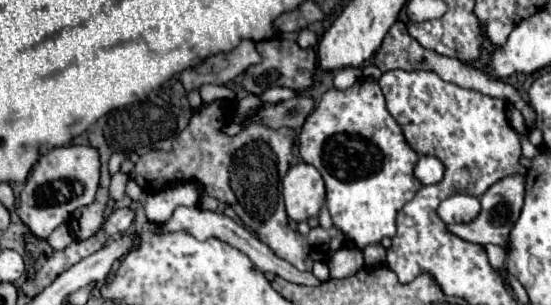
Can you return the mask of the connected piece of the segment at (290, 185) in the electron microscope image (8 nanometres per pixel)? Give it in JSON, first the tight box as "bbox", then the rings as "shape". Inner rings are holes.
{"bbox":[282,163,324,223],"shape":[[[296,163],[288,169],[286,177],[282,179],[282,195],[284,195],[288,217],[298,223],[306,221],[308,217],[316,217],[324,203],[324,179],[316,167],[308,165],[308,163]]]}

